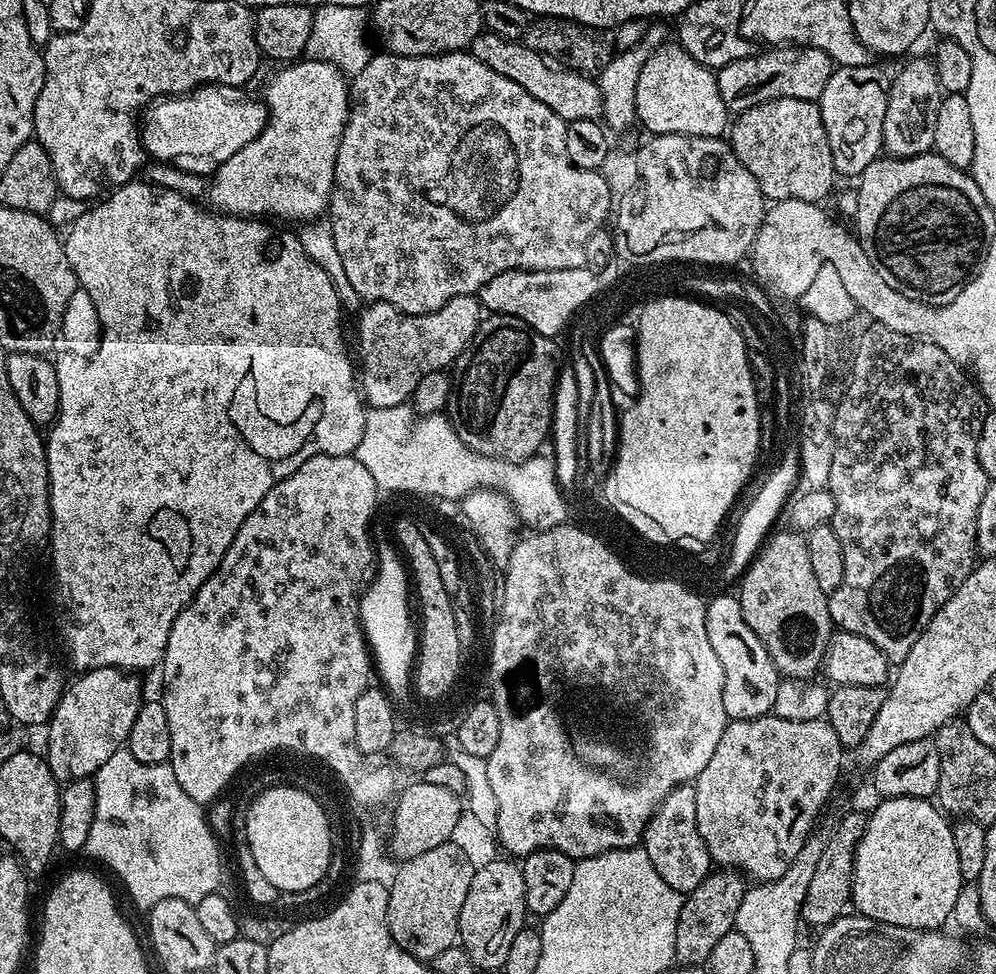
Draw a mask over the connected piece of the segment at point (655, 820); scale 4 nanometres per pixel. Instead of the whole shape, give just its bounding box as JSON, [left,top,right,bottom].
[642,784,714,893]

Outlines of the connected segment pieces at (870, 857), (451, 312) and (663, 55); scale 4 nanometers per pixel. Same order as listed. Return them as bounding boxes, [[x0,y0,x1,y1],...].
[[851,798,966,929],[356,295,482,408],[636,42,730,136]]

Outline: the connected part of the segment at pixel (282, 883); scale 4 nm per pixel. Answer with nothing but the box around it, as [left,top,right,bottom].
[242,788,328,894]

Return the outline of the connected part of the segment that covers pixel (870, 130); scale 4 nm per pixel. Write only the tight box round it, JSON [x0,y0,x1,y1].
[818,62,889,177]

